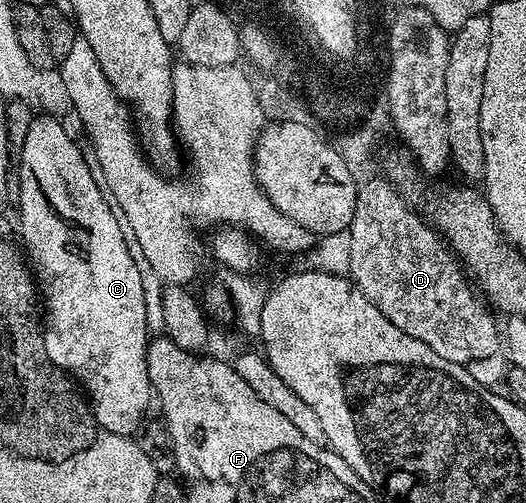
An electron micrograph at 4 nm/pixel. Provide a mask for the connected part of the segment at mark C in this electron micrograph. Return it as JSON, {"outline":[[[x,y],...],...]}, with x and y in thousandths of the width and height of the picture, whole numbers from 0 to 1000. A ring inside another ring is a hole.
{"outline":[[[97,229],[70,231],[57,245],[57,256],[49,266],[49,280],[42,290],[38,314],[34,318],[34,334],[40,348],[40,396],[34,406],[34,417],[38,417],[38,447],[34,439],[34,463],[38,455],[40,467],[46,469],[48,489],[44,487],[44,493],[49,497],[51,509],[57,513],[57,527],[59,533],[65,537],[65,551],[67,557],[72,561],[74,581],[80,584],[80,614],[82,620],[87,624],[87,644],[82,648],[84,688],[87,690],[87,706],[112,730],[112,734],[118,734],[124,742],[135,746],[156,767],[158,779],[163,783],[165,795],[175,807],[175,823],[183,827],[184,847],[188,847],[188,851],[196,855],[196,859],[215,861],[217,865],[232,865],[234,869],[251,869],[253,863],[257,863],[260,855],[264,855],[268,847],[276,843],[278,827],[274,829],[274,819],[279,817],[281,803],[291,803],[293,797],[289,763],[285,761],[285,746],[281,744],[281,682],[285,676],[285,664],[279,650],[276,588],[270,586],[268,549],[262,547],[260,527],[255,525],[253,509],[247,507],[245,493],[240,491],[240,477],[236,477],[236,473],[232,471],[230,453],[224,451],[224,441],[221,435],[217,435],[217,421],[209,419],[209,412],[203,410],[203,390],[200,378],[194,374],[192,362],[186,358],[184,346],[179,342],[177,330],[171,326],[171,320],[171,330],[167,330],[167,320],[163,314],[160,314],[158,300],[152,298],[148,290],[144,290],[143,276],[137,274],[125,258],[122,258],[122,247],[124,243],[120,239],[108,237]]]}

